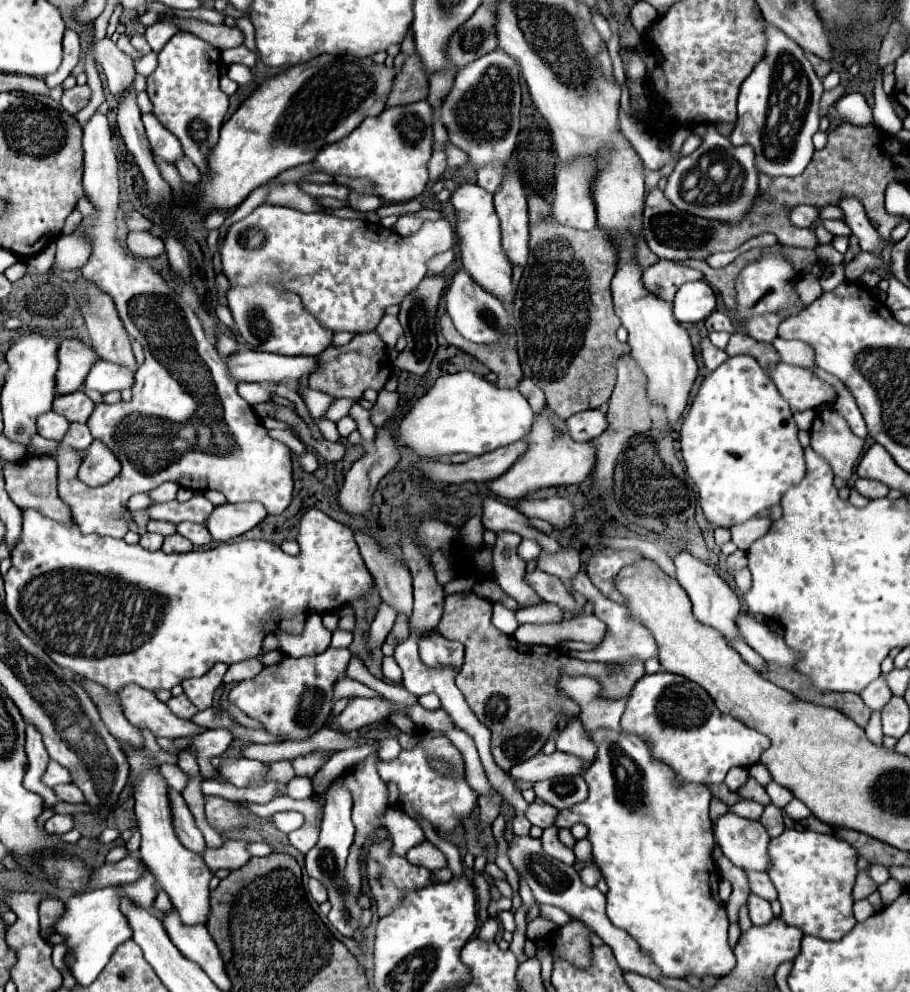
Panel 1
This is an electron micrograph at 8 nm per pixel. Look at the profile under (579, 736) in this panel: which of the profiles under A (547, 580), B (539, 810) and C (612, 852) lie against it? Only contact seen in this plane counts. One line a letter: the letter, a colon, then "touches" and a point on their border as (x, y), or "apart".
A: apart
B: apart
C: touches (590, 737)

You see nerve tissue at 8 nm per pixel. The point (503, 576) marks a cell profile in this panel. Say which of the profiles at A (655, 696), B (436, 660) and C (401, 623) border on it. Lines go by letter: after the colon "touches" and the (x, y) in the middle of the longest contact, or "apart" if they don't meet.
A: apart
B: apart
C: apart

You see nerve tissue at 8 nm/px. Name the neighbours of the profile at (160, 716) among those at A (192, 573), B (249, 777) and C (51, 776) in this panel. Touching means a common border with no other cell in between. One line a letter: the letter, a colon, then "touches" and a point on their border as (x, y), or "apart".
A: touches (137, 684)
B: apart
C: apart

